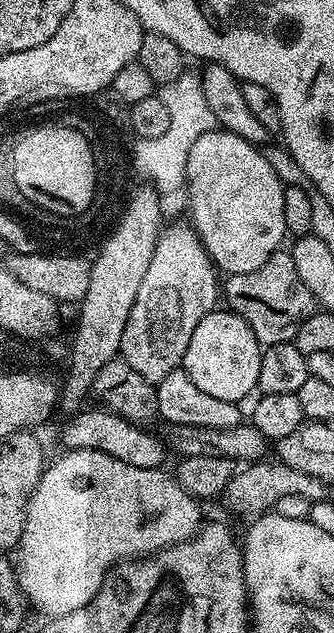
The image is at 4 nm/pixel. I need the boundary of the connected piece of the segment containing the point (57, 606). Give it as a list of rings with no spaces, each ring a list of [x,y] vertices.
[[[93,447],[70,449],[62,454],[66,455],[60,456],[51,467],[49,464],[42,472],[40,481],[28,501],[26,520],[24,521],[24,533],[20,537],[16,548],[18,588],[22,591],[27,604],[29,604],[33,610],[35,607],[36,610],[43,611],[43,616],[46,617],[67,615],[76,609],[84,609],[84,605],[88,605],[92,601],[92,597],[96,597],[103,590],[102,582],[106,579],[106,570],[108,570],[113,563],[118,563],[121,559],[132,558],[131,560],[133,560],[135,557],[153,555],[155,551],[161,551],[164,547],[170,547],[174,543],[182,543],[185,539],[192,538],[204,522],[202,511],[198,508],[201,507],[199,500],[195,499],[193,495],[189,495],[188,492],[178,484],[177,478],[175,478],[173,474],[165,475],[165,470],[136,469],[134,463],[116,461],[116,457],[112,457],[108,453],[104,453],[102,450]]]

